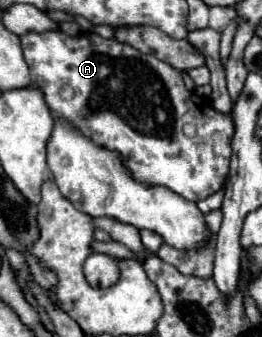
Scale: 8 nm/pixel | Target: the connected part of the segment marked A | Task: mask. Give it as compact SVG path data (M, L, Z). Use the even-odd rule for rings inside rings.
M61 30L27 32L21 36L21 46L31 70L31 82L43 92L53 116L67 118L95 144L119 152L135 180L165 186L191 202L199 202L225 186L229 176L233 116L217 112L211 105L201 107L201 100L185 88L179 70L161 62L153 54L143 54L129 44L89 32L79 36L69 36Z

